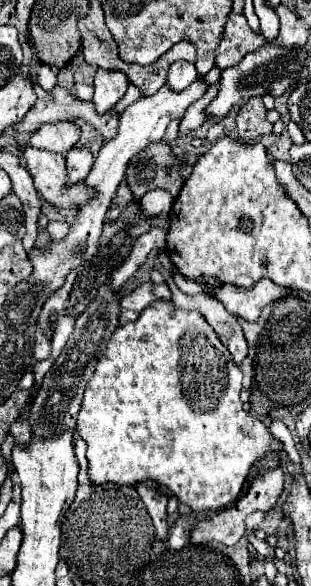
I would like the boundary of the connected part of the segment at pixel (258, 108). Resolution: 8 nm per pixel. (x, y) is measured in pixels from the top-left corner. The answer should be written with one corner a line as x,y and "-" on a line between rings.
262,96
250,98
236,114
236,128
244,142
272,132
272,124
266,120
266,108

